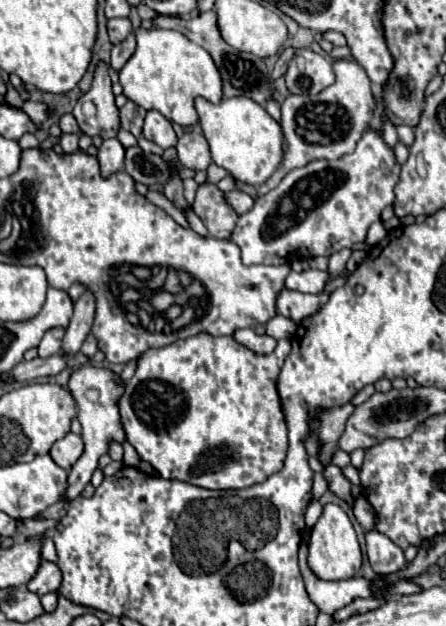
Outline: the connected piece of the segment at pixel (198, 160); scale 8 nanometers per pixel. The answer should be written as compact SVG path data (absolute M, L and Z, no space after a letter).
M193 128L189 132L185 132L179 142L177 142L177 154L179 154L179 162L185 168L193 168L193 170L207 170L207 166L211 164L211 152L209 152L209 144L201 132L201 128Z

